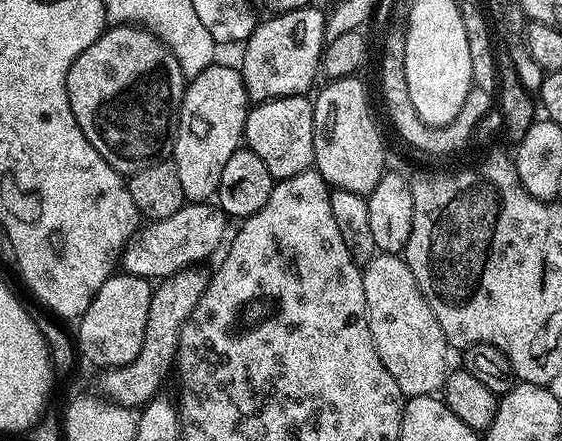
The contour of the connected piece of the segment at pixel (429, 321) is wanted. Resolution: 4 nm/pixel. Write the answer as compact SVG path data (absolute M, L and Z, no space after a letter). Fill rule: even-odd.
M376 253L370 262L362 267L367 323L373 336L373 344L381 364L397 380L397 388L407 398L422 394L434 395L442 391L449 373L447 338L433 316L433 308L417 288L413 272L398 254Z

